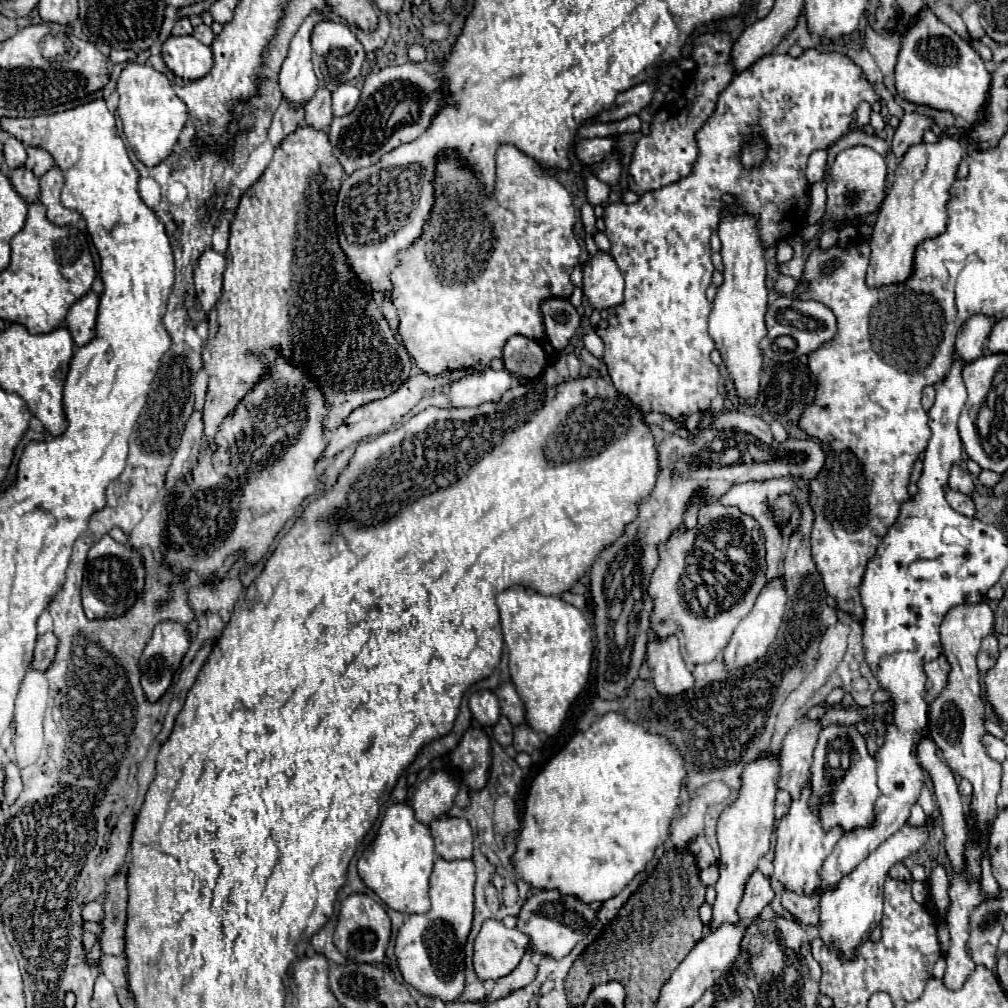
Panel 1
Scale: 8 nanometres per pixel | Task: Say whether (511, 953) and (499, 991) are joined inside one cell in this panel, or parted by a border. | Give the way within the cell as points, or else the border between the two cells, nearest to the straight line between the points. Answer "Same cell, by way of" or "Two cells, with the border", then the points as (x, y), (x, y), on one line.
Two cells, with the border (496, 981), (510, 975), (510, 972), (513, 972), (514, 968), (518, 967), (528, 948)

